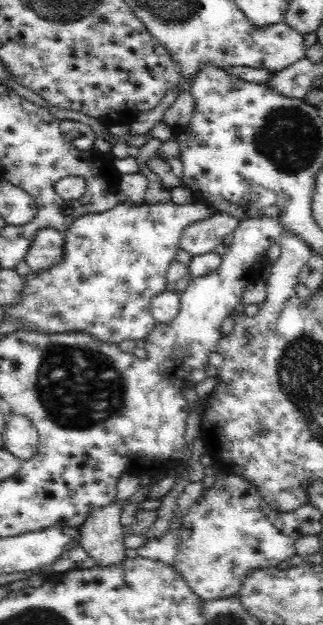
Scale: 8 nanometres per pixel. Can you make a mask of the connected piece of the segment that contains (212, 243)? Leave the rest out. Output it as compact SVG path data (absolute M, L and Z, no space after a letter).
M218 211L192 223L184 228L179 247L195 257L214 251L219 243L227 243L240 220Z

